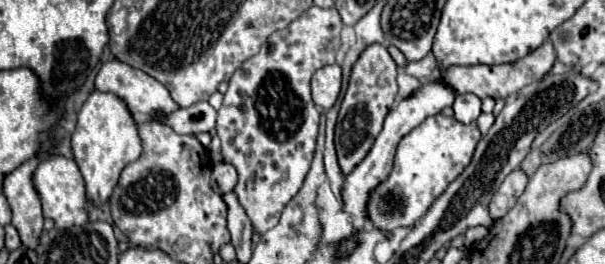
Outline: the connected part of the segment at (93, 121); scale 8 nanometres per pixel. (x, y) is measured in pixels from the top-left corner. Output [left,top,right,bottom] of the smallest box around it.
[71,91,141,207]

